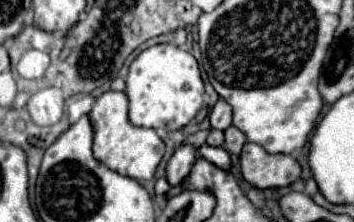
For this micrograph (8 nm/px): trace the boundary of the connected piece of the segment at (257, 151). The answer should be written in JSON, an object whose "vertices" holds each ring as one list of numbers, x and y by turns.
{"vertices":[[246,142,240,154,242,176,256,188,280,188,300,178,300,164,288,154,268,154,262,146]]}

